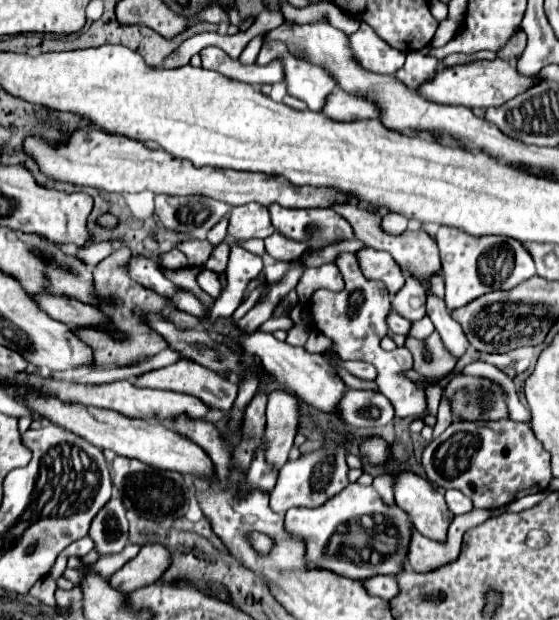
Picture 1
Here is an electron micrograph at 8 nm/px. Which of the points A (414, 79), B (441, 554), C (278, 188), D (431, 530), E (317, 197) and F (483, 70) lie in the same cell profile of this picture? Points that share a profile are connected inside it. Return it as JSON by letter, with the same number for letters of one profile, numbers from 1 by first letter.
{"A":1,"B":2,"C":3,"D":4,"E":3,"F":5}

